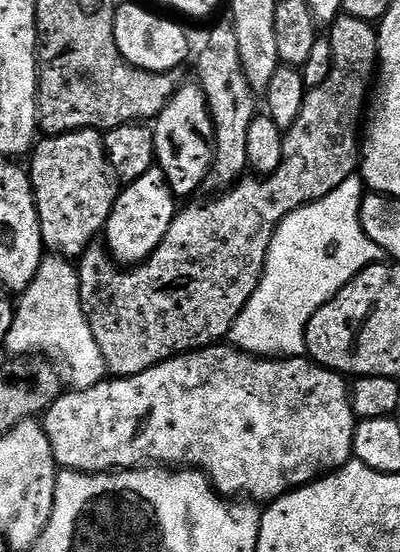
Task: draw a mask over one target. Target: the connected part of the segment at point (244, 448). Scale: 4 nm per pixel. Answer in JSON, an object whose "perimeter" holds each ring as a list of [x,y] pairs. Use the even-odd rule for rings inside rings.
{"perimeter":[[[216,343],[206,349],[192,349],[189,353],[180,353],[178,357],[170,357],[160,365],[154,365],[149,371],[141,371],[141,375],[132,377],[115,377],[105,379],[100,385],[82,391],[65,391],[52,403],[42,418],[43,430],[47,433],[49,443],[53,447],[56,466],[72,469],[78,473],[109,473],[112,470],[133,469],[143,467],[148,462],[159,467],[186,467],[205,471],[215,486],[216,493],[228,498],[247,498],[255,503],[270,503],[278,497],[284,497],[293,489],[310,485],[320,477],[335,472],[342,465],[352,460],[355,452],[355,426],[357,418],[351,406],[351,390],[349,381],[342,373],[334,369],[326,369],[315,361],[302,357],[285,357],[268,359],[263,355],[244,353],[227,343]]]}

